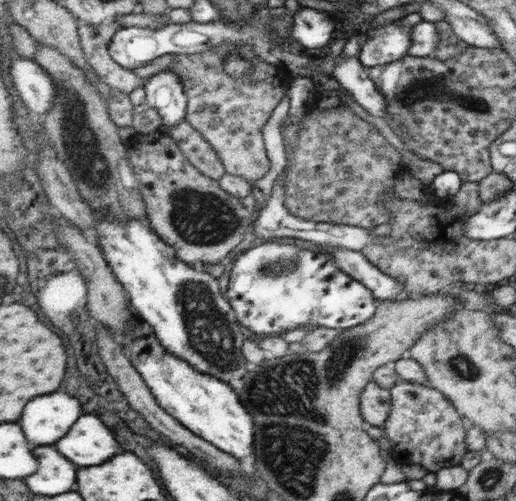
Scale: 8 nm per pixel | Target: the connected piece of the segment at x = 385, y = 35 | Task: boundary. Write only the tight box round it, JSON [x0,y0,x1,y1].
[357,21,412,68]

